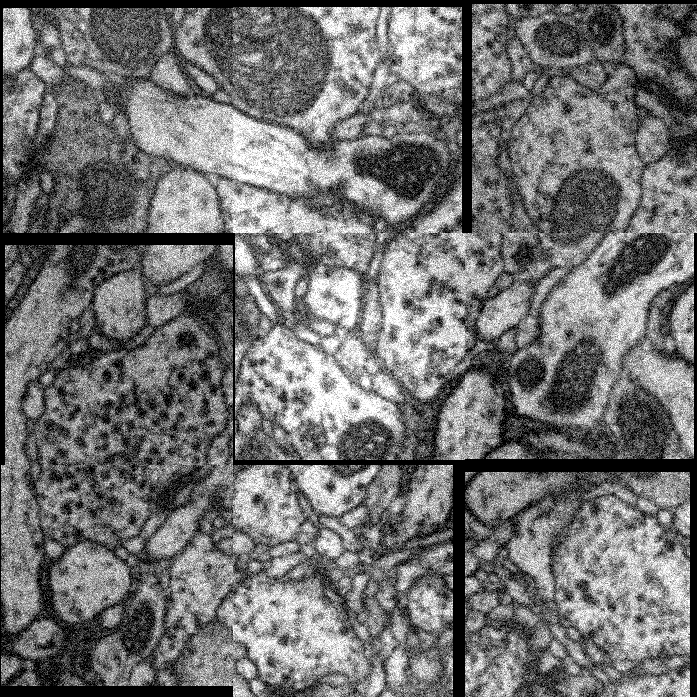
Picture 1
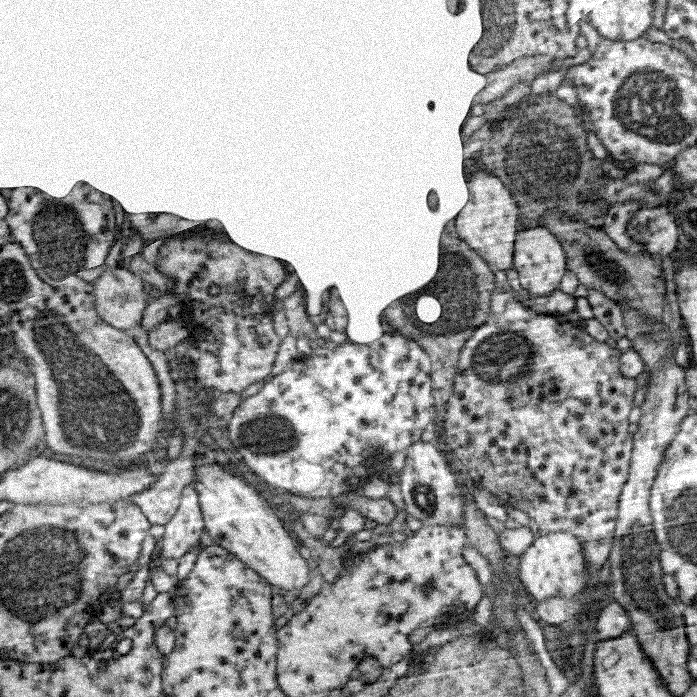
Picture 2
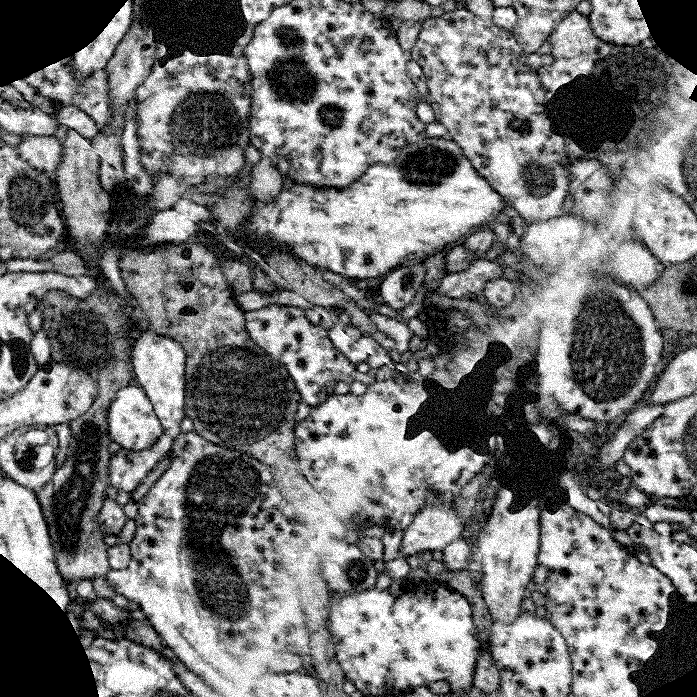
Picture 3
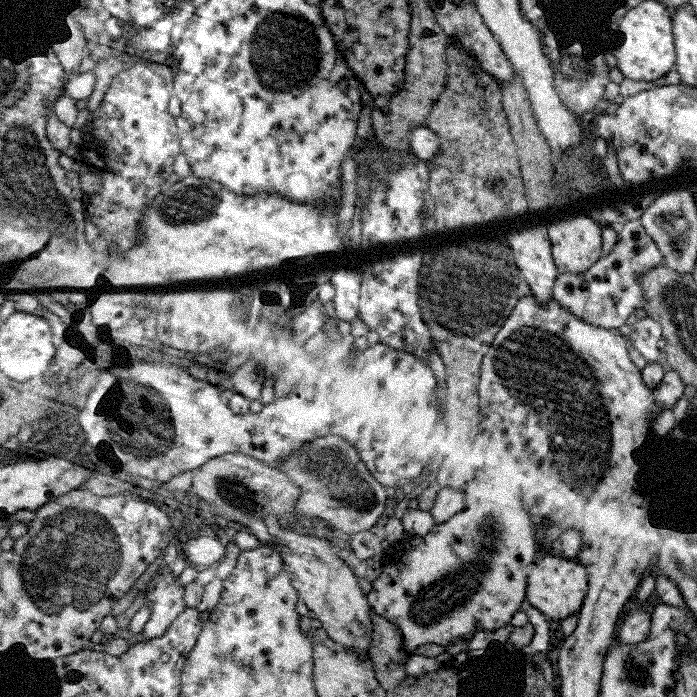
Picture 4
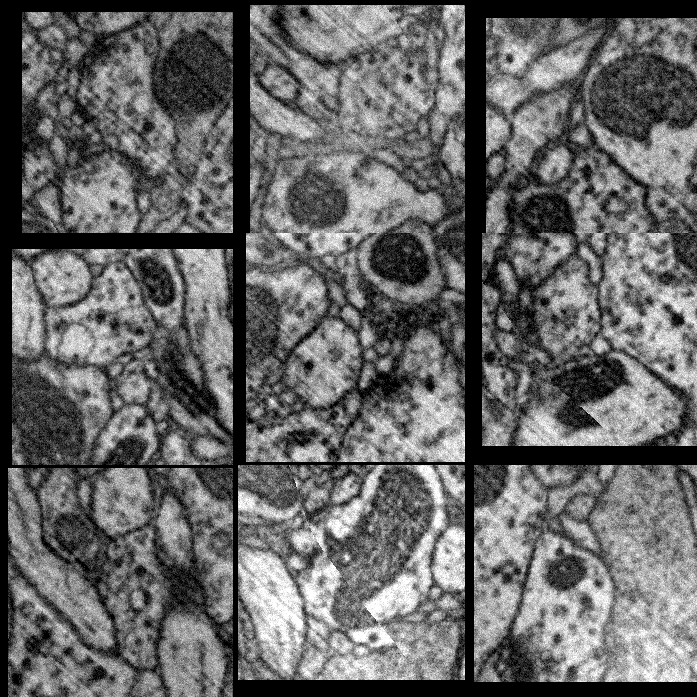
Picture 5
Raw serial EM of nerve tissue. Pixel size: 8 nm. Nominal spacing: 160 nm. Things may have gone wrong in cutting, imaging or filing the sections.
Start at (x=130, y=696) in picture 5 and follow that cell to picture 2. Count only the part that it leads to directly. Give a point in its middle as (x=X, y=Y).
(x=656, y=227)

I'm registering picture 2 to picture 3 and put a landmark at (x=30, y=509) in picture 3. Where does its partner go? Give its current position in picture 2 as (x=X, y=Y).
(x=677, y=275)

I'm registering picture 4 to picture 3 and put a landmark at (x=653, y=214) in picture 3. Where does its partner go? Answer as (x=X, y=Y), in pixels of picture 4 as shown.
(x=27, y=322)

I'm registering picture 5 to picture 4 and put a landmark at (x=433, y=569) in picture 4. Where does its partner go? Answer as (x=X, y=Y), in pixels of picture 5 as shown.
(x=345, y=541)

